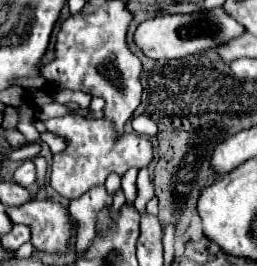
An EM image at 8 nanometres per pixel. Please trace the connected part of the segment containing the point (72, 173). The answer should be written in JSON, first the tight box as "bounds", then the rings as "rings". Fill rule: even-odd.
{"bounds":[45,115,153,199],"rings":[[[63,115],[47,119],[45,127],[67,141],[61,153],[53,155],[51,187],[65,199],[79,199],[85,191],[105,185],[111,173],[123,177],[131,167],[143,169],[153,161],[153,143],[141,135],[117,133],[115,125],[107,119],[85,119],[81,115]]]}

